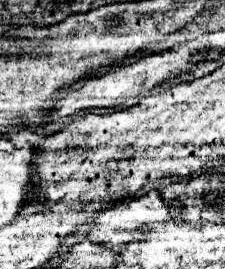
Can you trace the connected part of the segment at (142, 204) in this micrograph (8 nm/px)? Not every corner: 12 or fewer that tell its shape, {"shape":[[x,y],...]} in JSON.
{"shape":[[158,190],[98,211],[88,240],[124,248],[139,227],[178,220],[184,206]]}

